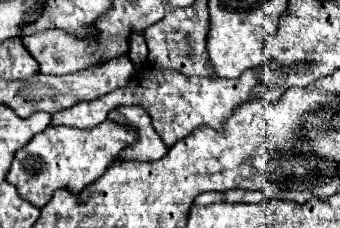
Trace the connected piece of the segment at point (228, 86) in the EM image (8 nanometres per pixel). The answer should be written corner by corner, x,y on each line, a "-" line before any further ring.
149,68
145,72
137,72
135,78
131,80
131,84
117,88
115,92
111,92
99,100
75,104
69,110
53,114
53,126
63,124
63,126
75,126
75,128
95,128
107,120
107,114
111,112
111,108
141,106
151,116
155,132
163,138
163,142
167,146
173,146
175,142
187,138
199,124
207,124
217,130
223,128
223,122
233,114
233,110
239,104
249,102
251,90
255,84
259,84
259,74
255,72
255,68
253,70
249,68
247,72
243,72
243,76
239,76
235,80
185,76
175,70

